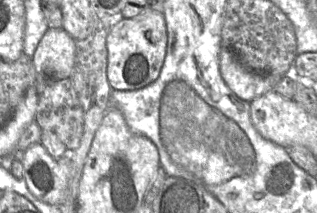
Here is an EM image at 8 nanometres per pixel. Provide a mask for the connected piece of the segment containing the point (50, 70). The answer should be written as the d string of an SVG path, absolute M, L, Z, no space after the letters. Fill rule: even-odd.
M63 28L49 29L32 57L40 77L49 80L70 78L76 57L76 40Z

